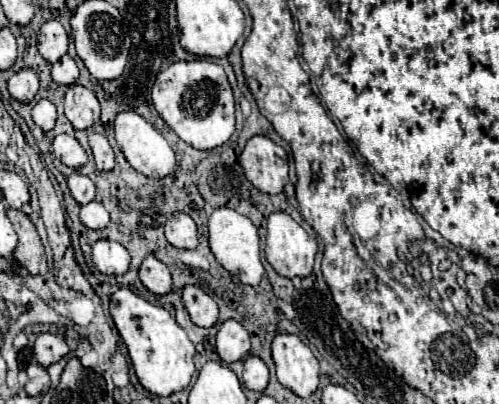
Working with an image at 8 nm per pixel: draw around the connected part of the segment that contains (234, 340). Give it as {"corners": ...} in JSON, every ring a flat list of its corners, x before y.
{"corners":[[229,319,219,327,215,347,217,347,221,361,225,361,225,363,241,361,249,355,249,347,251,347,249,333,245,331,245,327,241,323,237,323,235,319]]}

